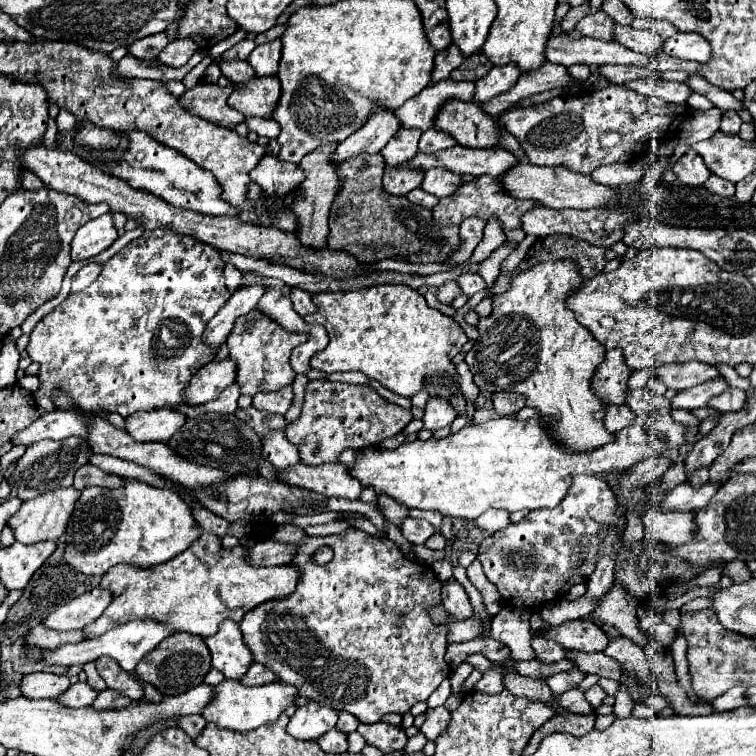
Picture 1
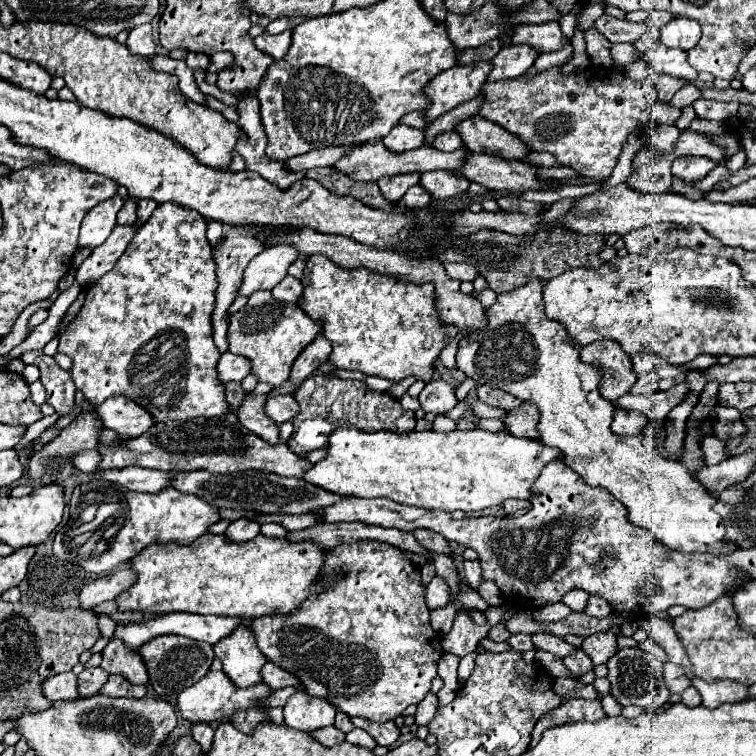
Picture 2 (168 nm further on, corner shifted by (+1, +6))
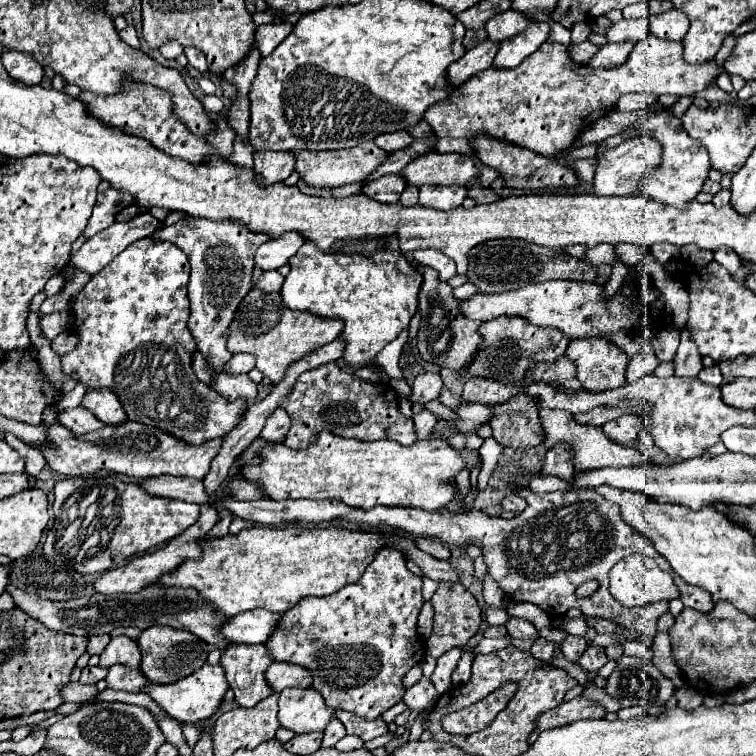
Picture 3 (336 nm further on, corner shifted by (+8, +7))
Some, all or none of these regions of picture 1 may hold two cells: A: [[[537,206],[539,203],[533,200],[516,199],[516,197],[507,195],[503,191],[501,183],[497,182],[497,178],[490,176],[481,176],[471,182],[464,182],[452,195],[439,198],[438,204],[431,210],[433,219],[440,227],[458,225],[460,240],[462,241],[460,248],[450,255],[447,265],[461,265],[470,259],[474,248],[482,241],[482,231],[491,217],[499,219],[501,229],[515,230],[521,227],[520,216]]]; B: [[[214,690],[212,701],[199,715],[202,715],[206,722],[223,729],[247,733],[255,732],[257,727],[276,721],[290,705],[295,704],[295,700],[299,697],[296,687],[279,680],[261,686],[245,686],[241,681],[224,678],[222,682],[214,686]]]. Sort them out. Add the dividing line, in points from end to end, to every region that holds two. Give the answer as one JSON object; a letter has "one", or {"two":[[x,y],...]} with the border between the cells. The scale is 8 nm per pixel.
{"A":{"two":[[486,221],[483,218],[472,215],[466,217],[458,225]]},"B":"one"}

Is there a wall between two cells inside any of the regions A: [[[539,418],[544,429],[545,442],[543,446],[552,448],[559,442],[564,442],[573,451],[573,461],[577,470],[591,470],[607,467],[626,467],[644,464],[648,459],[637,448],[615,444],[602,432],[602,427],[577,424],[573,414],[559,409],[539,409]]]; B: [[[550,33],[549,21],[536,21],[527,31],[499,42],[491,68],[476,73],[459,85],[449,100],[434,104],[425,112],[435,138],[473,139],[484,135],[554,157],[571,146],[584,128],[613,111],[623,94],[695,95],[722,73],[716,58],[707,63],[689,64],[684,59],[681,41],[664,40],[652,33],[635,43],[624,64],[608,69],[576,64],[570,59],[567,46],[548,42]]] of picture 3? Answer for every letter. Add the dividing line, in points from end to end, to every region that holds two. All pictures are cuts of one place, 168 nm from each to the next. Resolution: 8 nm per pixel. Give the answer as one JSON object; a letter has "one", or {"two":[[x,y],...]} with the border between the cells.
{"A":"one","B":{"two":[[547,41],[544,41],[514,67],[504,68],[493,65]]}}

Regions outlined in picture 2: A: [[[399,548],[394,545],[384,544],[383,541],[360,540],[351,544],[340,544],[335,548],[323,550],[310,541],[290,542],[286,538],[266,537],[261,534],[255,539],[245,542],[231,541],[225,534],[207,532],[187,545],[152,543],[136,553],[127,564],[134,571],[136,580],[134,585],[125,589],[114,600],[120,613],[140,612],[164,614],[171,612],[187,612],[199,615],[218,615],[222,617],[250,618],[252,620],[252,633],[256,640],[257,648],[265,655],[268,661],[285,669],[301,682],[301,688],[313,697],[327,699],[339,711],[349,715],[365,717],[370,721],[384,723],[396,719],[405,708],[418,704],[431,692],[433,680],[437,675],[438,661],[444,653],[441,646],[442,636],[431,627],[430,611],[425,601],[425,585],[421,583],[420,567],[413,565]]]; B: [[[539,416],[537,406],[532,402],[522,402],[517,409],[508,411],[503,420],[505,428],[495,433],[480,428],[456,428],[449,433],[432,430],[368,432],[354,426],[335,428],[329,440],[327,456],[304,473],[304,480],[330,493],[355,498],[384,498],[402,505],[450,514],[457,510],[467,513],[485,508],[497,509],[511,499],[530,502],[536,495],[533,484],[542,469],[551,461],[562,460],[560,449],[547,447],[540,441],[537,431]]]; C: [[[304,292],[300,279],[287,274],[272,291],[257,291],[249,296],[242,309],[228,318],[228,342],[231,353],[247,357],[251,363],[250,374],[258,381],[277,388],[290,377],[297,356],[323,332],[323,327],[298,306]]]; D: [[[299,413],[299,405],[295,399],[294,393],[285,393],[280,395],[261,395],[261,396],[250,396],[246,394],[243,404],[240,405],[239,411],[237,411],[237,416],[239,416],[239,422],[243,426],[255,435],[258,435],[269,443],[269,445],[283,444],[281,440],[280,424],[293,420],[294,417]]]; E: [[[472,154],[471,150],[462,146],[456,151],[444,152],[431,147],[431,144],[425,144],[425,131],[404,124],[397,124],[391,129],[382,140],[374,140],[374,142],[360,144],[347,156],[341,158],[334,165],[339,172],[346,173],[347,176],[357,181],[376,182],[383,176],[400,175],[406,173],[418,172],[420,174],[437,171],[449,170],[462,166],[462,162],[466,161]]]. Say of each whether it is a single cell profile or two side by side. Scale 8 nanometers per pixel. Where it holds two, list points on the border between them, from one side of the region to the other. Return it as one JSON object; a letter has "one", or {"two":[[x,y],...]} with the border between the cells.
{"A":{"two":[[324,550],[317,592],[289,612],[263,614],[252,620]]},"B":{"two":[[504,429],[516,436],[539,439]]},"C":{"two":[[271,291],[272,296],[281,303],[297,305]]},"D":{"two":[[266,396],[263,403],[264,412],[279,424]]},"E":{"two":[[382,140],[394,152],[408,151],[411,148],[424,144]]}}

